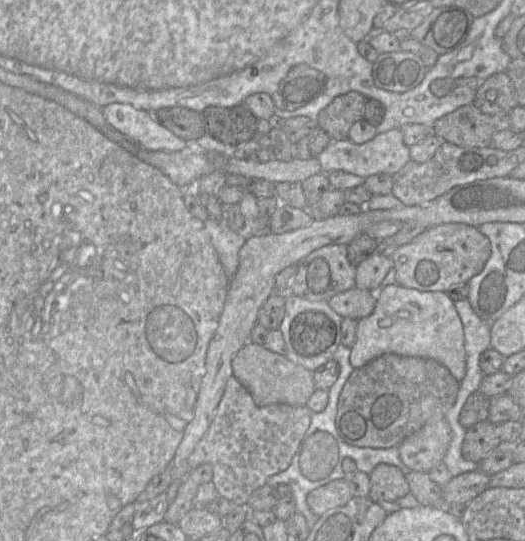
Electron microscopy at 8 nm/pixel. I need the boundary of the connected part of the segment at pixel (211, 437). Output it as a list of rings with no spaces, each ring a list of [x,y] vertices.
[[[232,376],[227,381],[227,385],[226,385],[223,397],[219,403],[219,406],[216,410],[216,414],[214,416],[214,419],[208,431],[203,436],[203,438],[200,440],[200,442],[197,444],[193,453],[190,455],[188,459],[189,472],[193,471],[194,469],[196,469],[202,464],[210,464],[213,468],[212,482],[214,483],[219,495],[233,502],[236,505],[246,506],[251,494],[255,490],[267,484],[267,480],[269,477],[275,474],[278,474],[280,472],[283,472],[289,467],[289,465],[292,462],[294,454],[296,453],[305,433],[307,432],[311,424],[312,414],[313,412],[310,411],[307,406],[291,406],[287,404],[272,404],[272,405],[265,406],[265,407],[259,407],[254,403],[254,400],[251,394],[247,391],[247,389],[238,381],[238,379]]]

